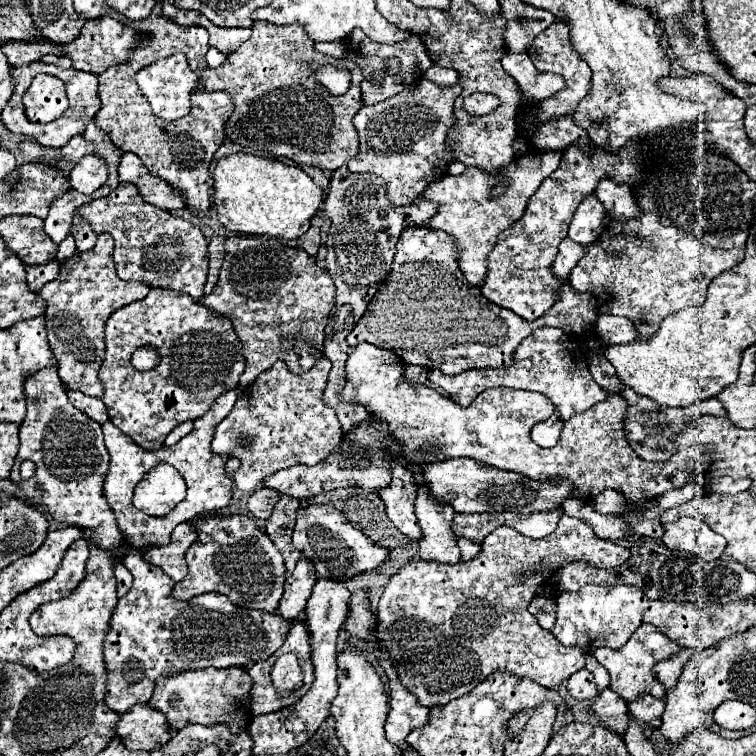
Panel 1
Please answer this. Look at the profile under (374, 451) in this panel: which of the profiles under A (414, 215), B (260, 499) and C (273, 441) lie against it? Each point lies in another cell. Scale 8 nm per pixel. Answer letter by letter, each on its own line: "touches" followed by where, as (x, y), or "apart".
A: touches (357, 426)
B: touches (271, 488)
C: touches (303, 463)

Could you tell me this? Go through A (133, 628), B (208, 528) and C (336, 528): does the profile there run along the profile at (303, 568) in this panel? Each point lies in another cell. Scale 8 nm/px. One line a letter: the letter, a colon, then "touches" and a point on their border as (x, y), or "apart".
A: touches (282, 617)
B: touches (282, 593)
C: touches (311, 563)

